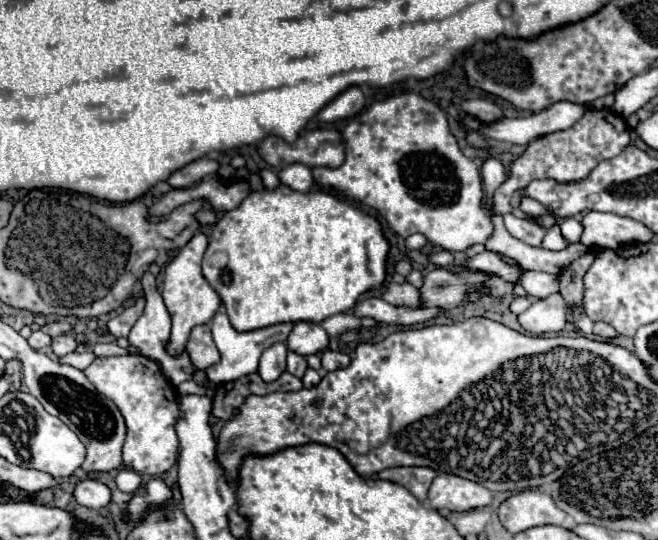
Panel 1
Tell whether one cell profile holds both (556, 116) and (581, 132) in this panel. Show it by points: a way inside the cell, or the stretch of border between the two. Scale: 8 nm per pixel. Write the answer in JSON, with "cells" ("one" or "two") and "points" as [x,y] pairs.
{"cells":"two","points":[[524,147],[529,145],[529,142],[541,138],[541,136],[560,132],[561,130],[568,130],[583,117],[588,107]]}

